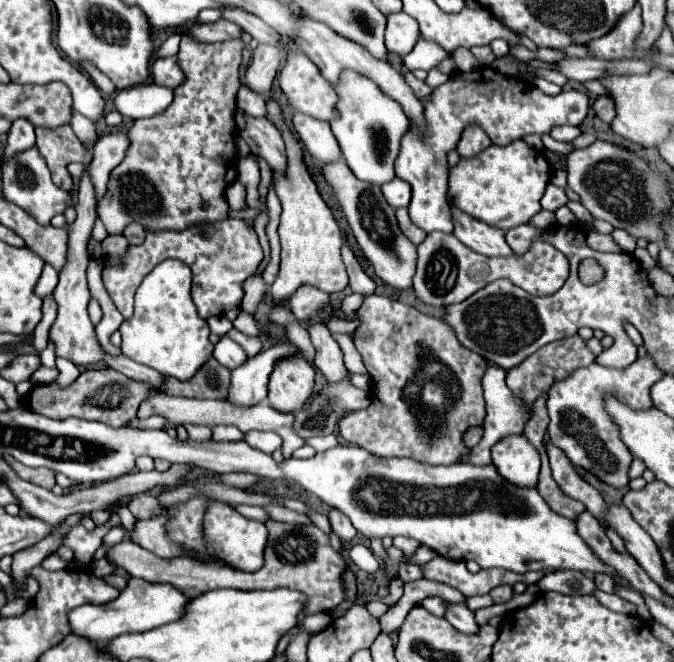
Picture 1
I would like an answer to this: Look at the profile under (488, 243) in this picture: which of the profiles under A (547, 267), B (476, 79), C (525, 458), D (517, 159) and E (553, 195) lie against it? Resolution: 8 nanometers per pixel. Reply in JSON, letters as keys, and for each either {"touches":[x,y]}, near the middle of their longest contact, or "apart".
{"A":{"touches":[476,251]},"B":{"touches":[451,216]},"C":"apart","D":{"touches":[475,218]},"E":"apart"}

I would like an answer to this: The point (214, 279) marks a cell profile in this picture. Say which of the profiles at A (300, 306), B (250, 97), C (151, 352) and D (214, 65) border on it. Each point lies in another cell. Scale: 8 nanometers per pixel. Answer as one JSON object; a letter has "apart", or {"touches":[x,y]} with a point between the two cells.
{"A":"apart","B":"apart","C":{"touches":[190,289]},"D":{"touches":[175,231]}}

